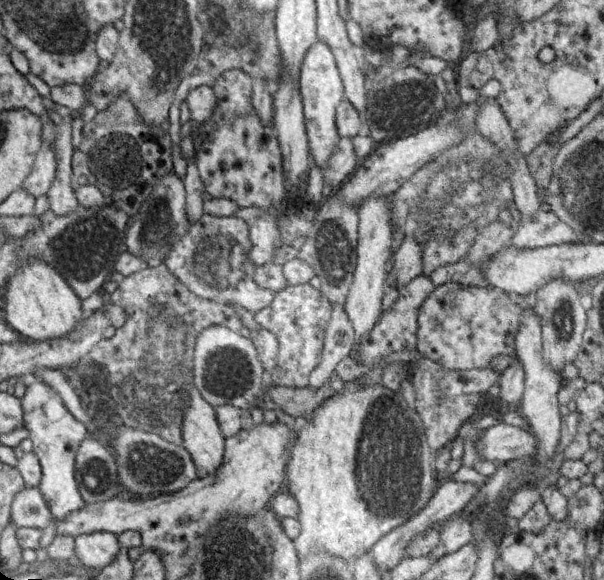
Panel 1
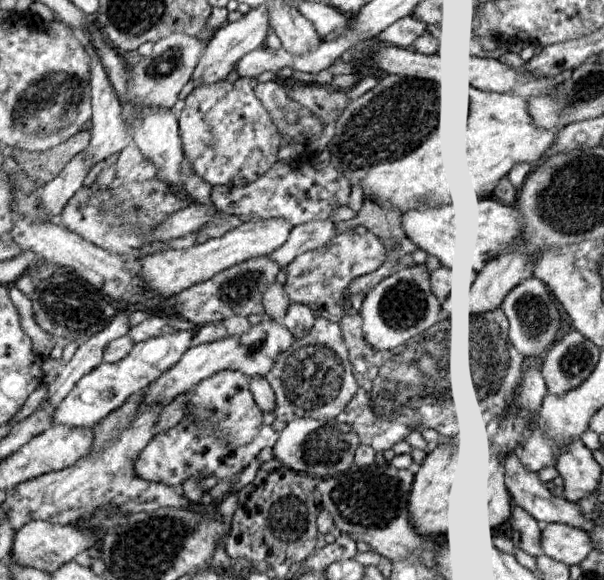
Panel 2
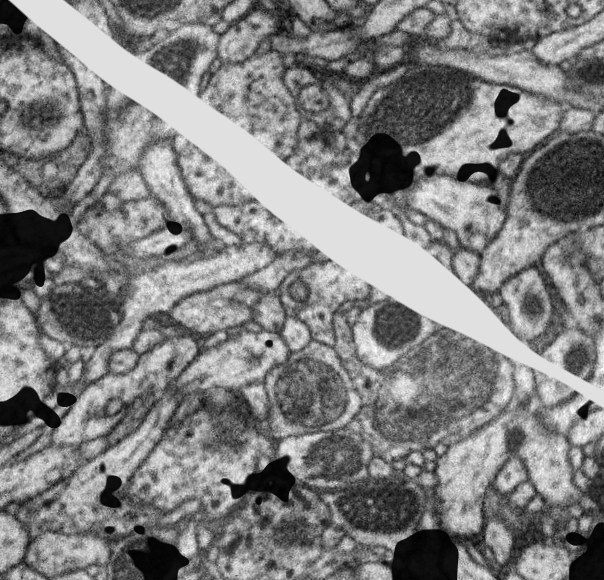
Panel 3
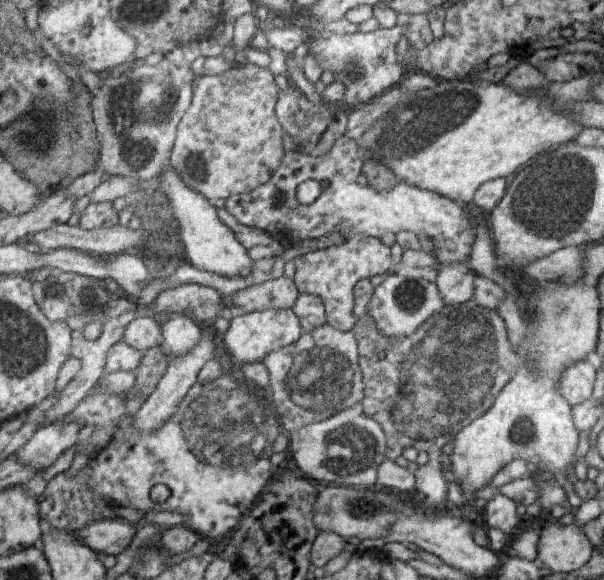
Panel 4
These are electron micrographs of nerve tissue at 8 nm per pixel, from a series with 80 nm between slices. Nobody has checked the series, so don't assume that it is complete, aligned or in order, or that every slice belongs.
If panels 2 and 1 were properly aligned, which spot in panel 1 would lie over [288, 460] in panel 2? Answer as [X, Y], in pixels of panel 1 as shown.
[163, 193]

